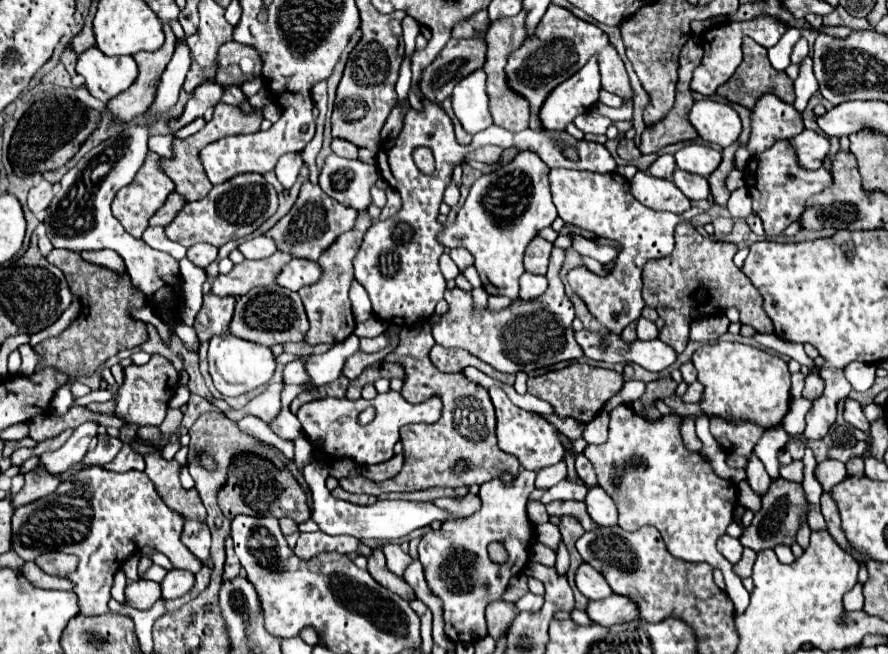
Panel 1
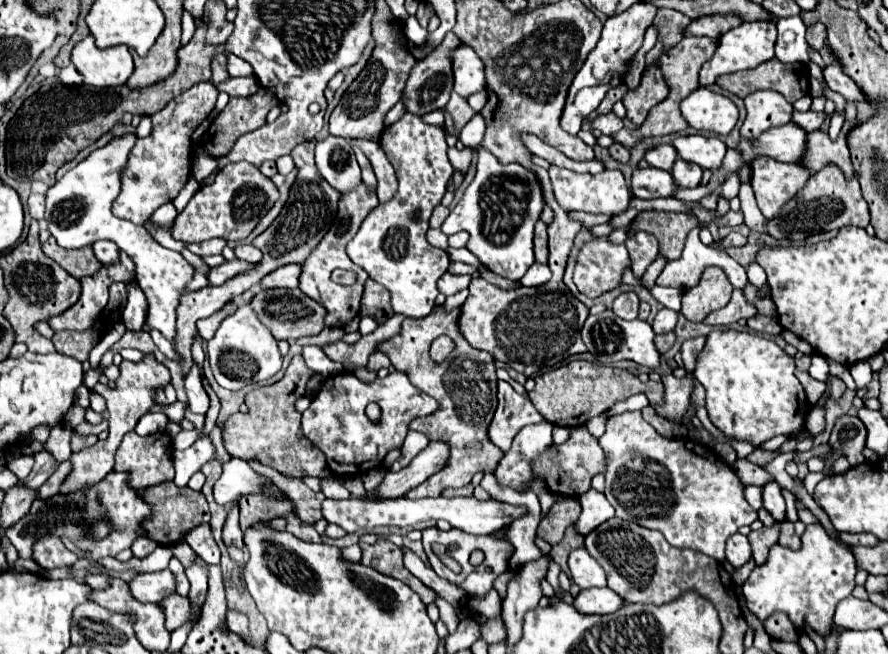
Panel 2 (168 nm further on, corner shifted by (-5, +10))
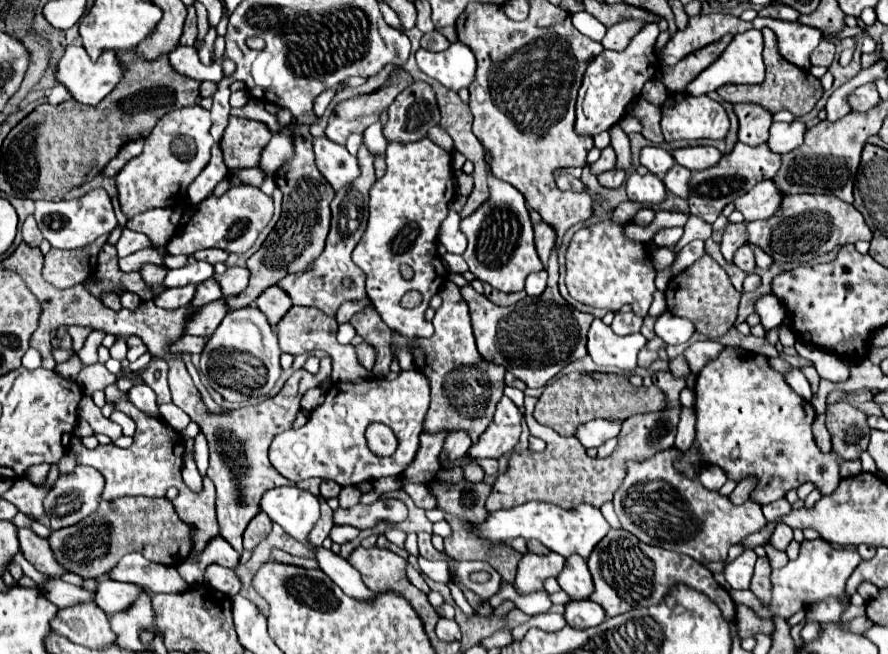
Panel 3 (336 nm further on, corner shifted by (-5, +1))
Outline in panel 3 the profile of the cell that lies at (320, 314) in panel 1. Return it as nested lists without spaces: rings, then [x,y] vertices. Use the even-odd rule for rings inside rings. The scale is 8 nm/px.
[[[361,147],[357,159],[359,159],[361,175],[355,181],[351,181],[347,187],[339,189],[335,193],[335,199],[331,201],[333,221],[331,221],[331,231],[329,231],[327,245],[325,245],[323,253],[311,263],[309,271],[299,273],[299,275],[287,275],[279,283],[279,287],[283,287],[291,295],[291,299],[293,299],[295,305],[317,307],[323,313],[327,313],[329,317],[335,317],[337,311],[339,311],[339,307],[345,301],[367,299],[367,293],[365,293],[365,275],[351,261],[351,251],[355,249],[355,245],[359,243],[359,239],[361,239],[361,235],[365,233],[365,227],[367,227],[367,217],[369,217],[367,203],[369,203],[369,189],[375,183],[375,171],[373,171],[373,157],[369,155],[369,151],[365,147]],[[343,277],[351,277],[355,281],[355,287],[353,289],[345,289],[341,285]]]

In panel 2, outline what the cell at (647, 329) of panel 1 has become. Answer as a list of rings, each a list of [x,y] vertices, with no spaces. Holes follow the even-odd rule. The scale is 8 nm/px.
[[[661,308],[653,320],[653,330],[655,334],[665,334],[665,332],[671,332],[675,330],[677,326],[677,312],[675,310],[669,310],[669,308]]]

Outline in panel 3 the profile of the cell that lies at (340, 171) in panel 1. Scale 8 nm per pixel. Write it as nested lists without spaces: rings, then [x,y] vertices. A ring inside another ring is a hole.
[[[317,137],[313,139],[313,147],[317,157],[317,169],[333,187],[333,191],[339,191],[359,175],[357,157],[353,157],[343,145],[337,145],[327,137]]]

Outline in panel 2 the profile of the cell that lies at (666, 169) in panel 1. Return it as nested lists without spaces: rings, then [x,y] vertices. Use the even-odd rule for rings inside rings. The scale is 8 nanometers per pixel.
[[[659,144],[645,152],[645,160],[649,162],[649,166],[661,168],[661,170],[671,170],[673,162],[677,160],[677,150],[671,144]]]

